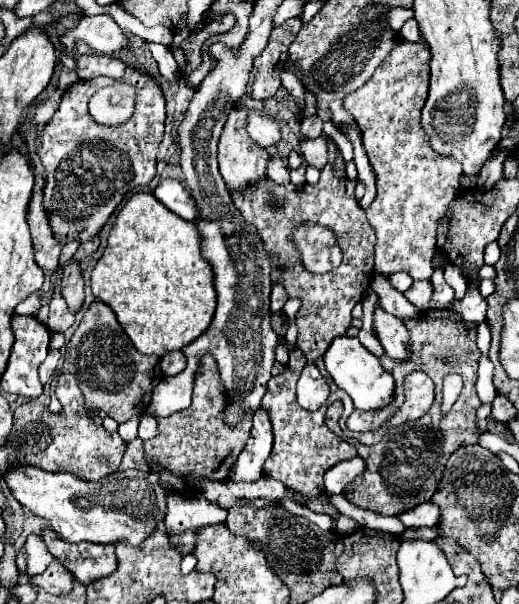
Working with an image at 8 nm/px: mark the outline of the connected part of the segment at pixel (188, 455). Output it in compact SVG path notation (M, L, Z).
M203 356L195 384L193 384L193 402L187 410L175 412L167 418L157 418L157 436L143 442L145 462L151 472L159 474L159 482L163 488L171 492L195 494L199 492L195 480L229 480L229 472L243 450L249 430L253 412L245 412L241 424L227 426L225 424L225 410L229 406L227 390L221 386L217 362L211 356Z

